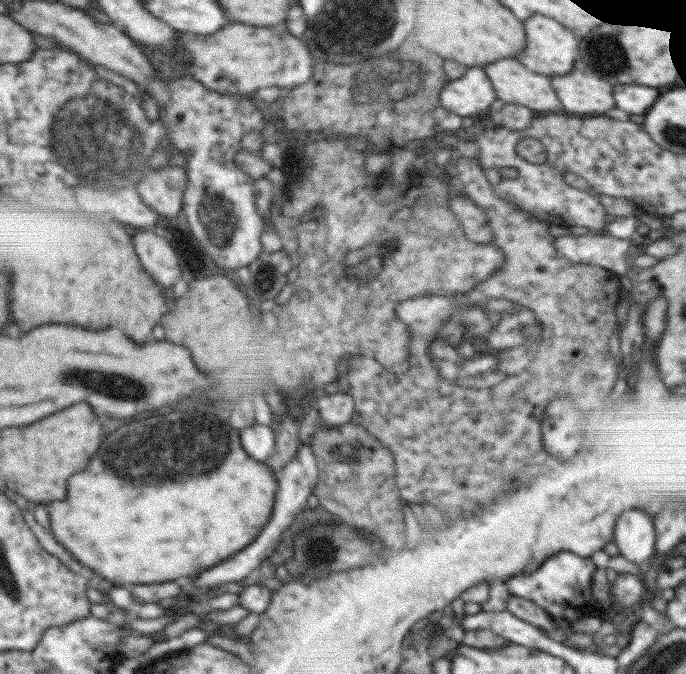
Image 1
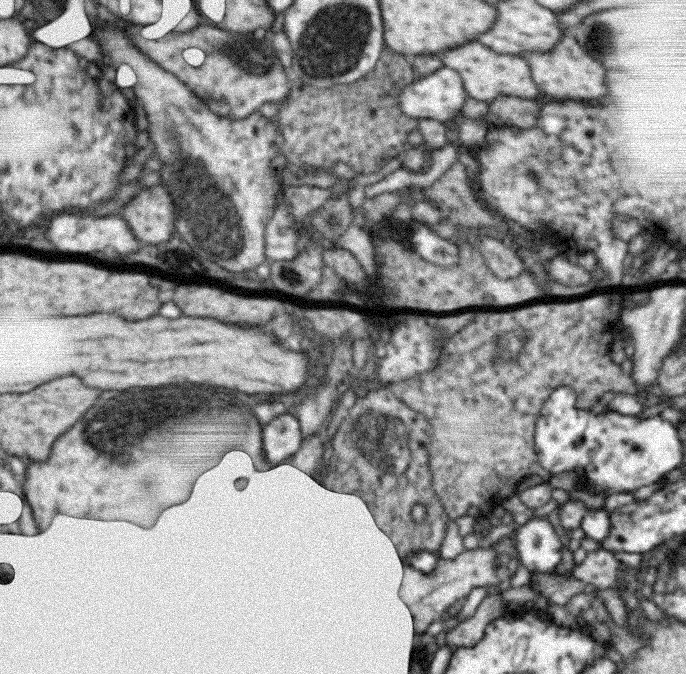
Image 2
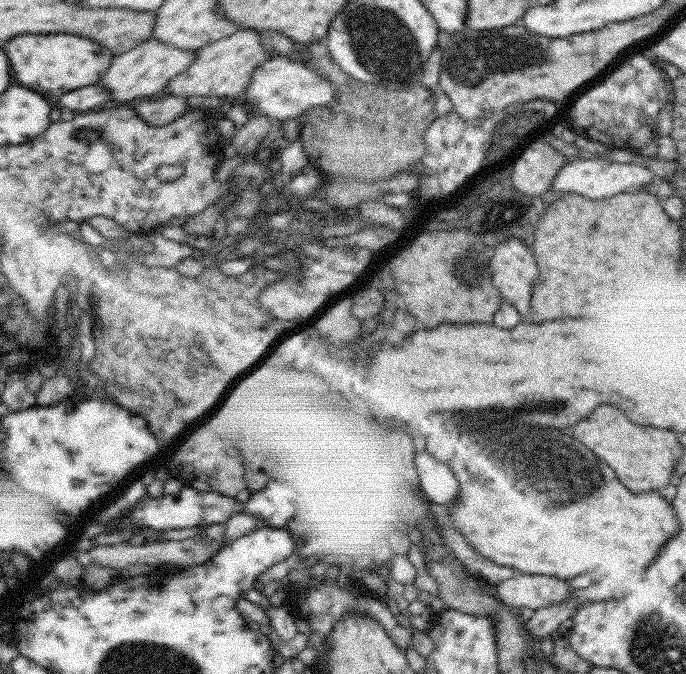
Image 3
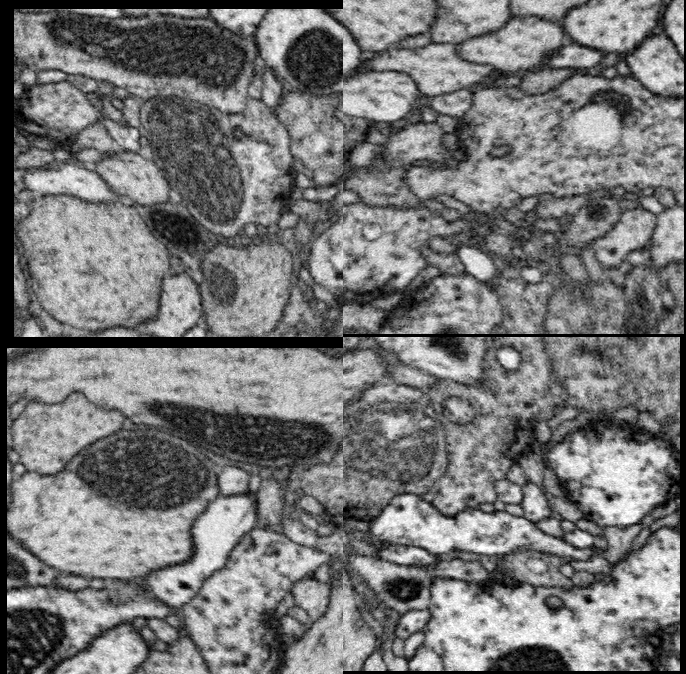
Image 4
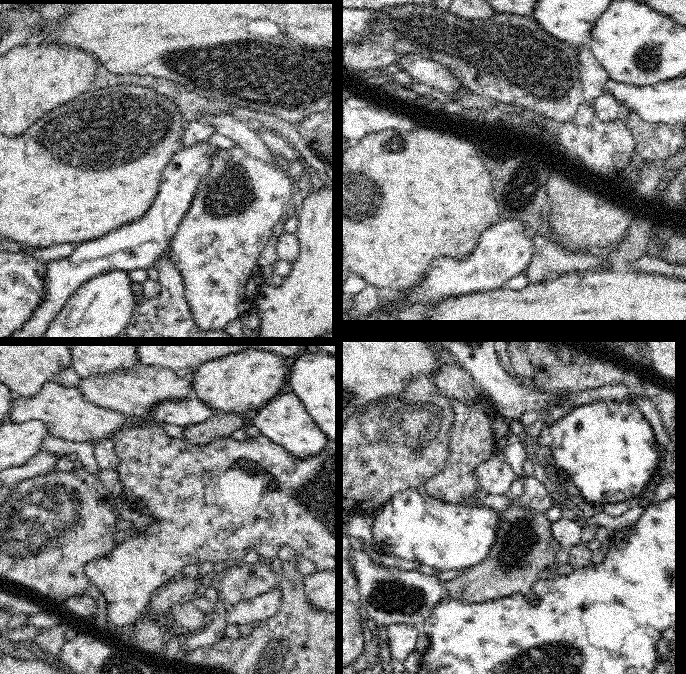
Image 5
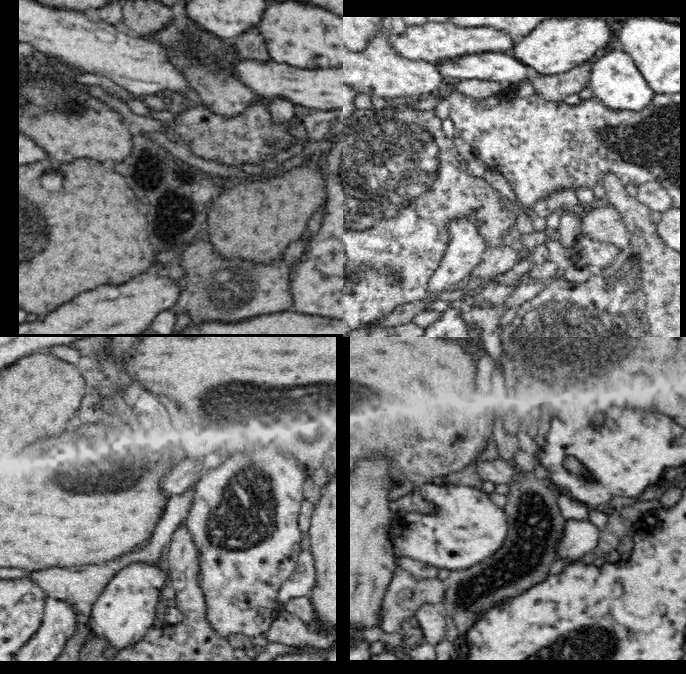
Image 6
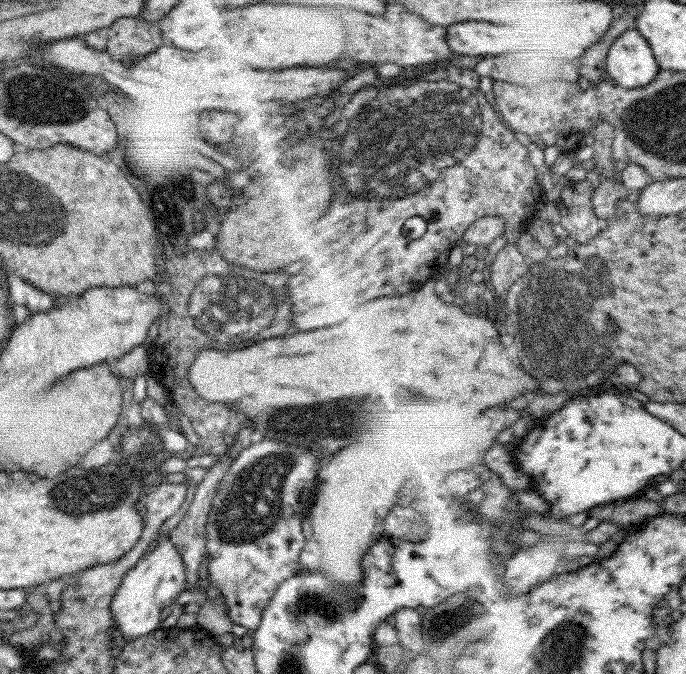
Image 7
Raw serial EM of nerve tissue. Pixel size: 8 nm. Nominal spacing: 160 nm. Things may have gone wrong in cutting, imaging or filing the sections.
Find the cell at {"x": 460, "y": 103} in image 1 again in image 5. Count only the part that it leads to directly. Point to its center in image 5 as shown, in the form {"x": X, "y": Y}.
{"x": 7, "y": 446}

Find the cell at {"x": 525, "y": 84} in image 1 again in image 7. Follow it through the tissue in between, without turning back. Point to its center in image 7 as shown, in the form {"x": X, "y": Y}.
{"x": 398, "y": 38}

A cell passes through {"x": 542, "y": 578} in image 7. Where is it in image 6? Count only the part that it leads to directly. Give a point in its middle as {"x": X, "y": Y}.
{"x": 580, "y": 537}

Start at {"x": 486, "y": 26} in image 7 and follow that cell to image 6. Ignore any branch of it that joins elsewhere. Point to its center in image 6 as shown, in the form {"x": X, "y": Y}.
{"x": 488, "y": 66}

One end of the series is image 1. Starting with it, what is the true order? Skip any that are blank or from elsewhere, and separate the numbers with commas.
1, 2, 3, 4, 5, 6, 7

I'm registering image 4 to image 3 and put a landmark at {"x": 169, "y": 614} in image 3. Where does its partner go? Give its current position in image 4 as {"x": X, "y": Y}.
{"x": 502, "y": 627}

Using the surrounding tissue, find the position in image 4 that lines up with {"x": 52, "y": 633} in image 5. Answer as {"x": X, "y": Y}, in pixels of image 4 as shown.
{"x": 387, "y": 303}

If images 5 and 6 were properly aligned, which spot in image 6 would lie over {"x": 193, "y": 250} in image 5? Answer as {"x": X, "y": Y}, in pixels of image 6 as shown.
{"x": 205, "y": 578}

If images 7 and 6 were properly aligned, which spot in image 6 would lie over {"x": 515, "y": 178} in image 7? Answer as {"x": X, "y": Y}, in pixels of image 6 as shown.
{"x": 500, "y": 212}

